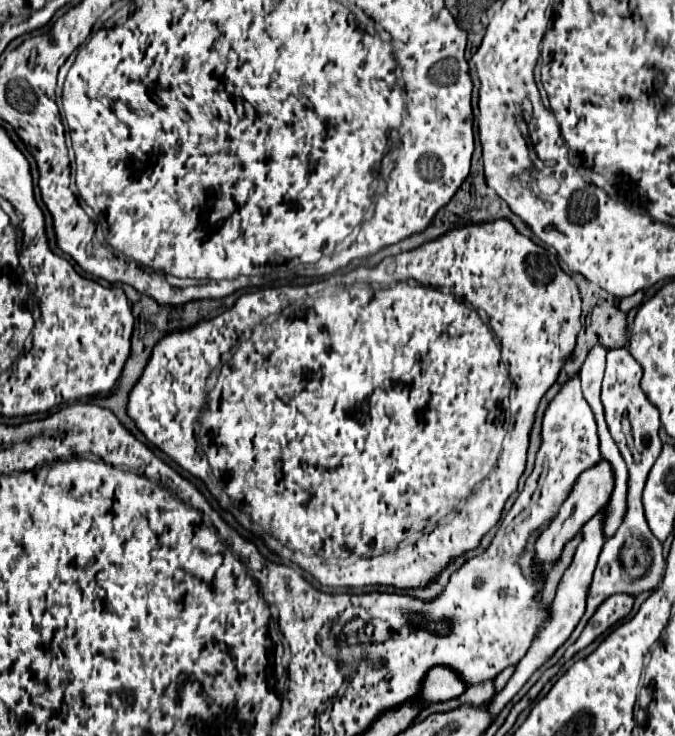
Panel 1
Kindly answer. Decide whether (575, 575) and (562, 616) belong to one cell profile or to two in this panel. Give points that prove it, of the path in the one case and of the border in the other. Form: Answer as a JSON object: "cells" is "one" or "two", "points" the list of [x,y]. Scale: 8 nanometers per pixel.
{"cells":"one","points":[[565,596]]}

